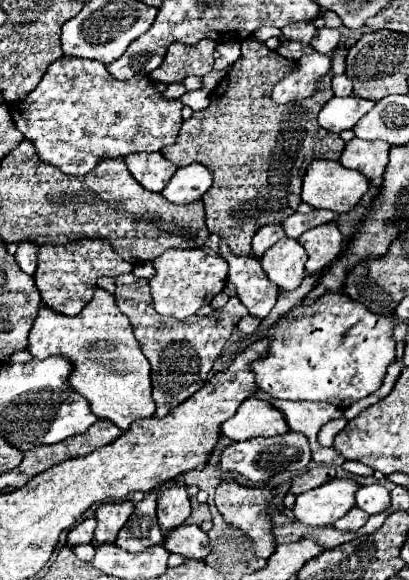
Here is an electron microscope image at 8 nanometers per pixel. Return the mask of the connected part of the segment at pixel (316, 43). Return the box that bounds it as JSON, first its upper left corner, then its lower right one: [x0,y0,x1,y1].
[311,28,339,56]

